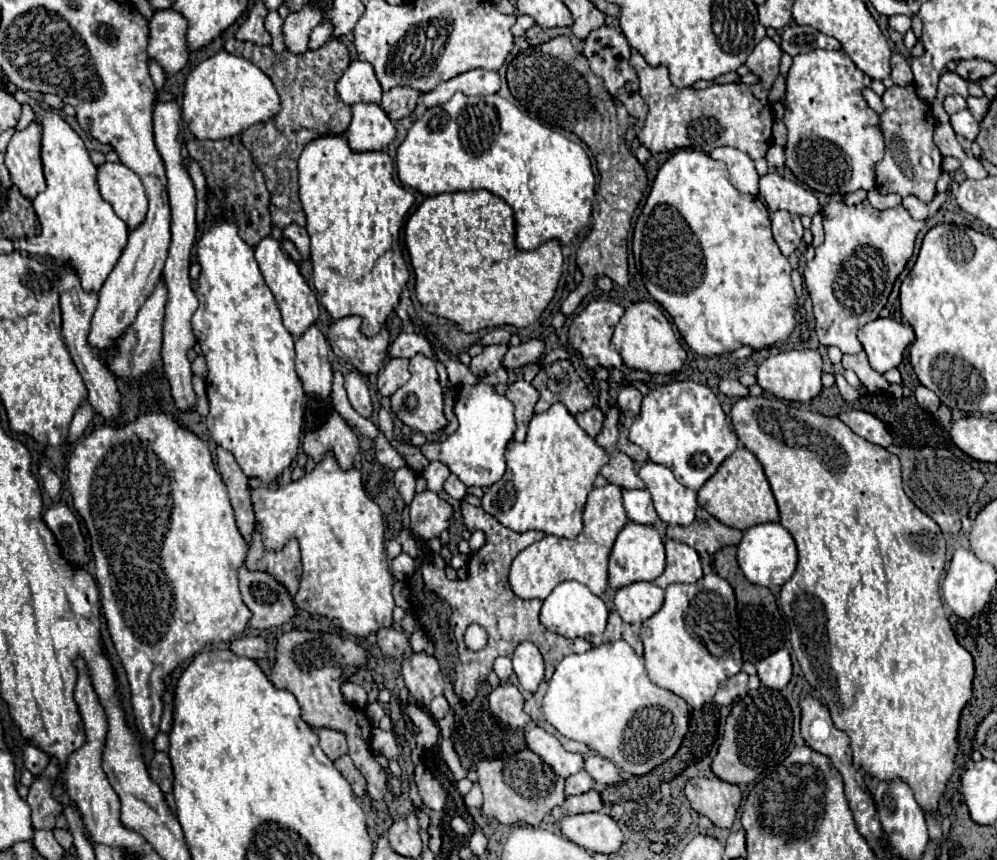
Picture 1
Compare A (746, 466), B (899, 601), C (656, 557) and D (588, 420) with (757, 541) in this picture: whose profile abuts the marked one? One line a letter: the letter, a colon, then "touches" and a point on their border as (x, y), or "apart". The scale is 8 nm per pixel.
A: touches (760, 523)
B: touches (796, 551)
C: apart
D: apart

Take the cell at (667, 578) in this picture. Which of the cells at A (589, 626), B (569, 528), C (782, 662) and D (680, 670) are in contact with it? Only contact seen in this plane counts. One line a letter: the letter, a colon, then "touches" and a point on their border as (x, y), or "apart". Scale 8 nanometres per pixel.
A: apart
B: apart
C: apart
D: touches (685, 583)

